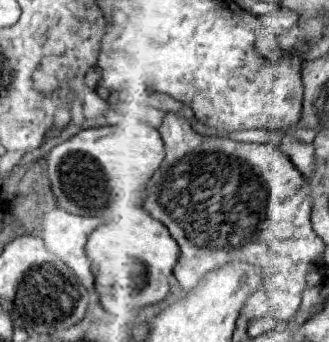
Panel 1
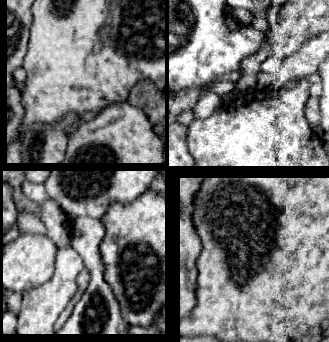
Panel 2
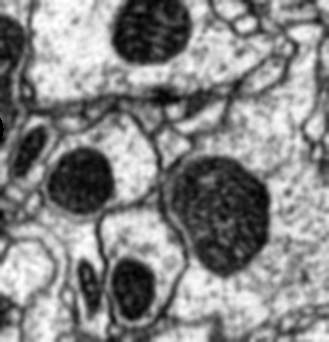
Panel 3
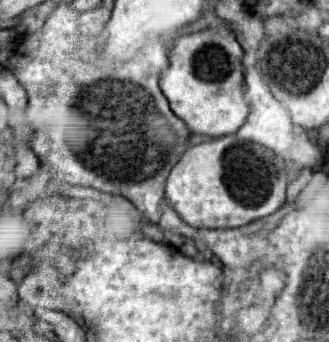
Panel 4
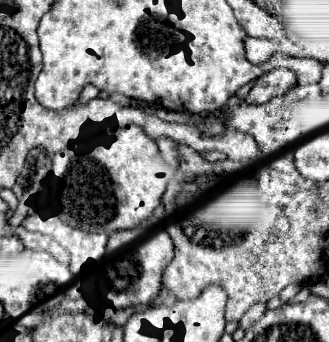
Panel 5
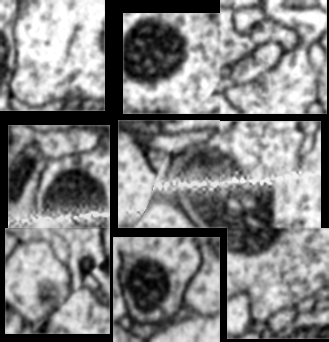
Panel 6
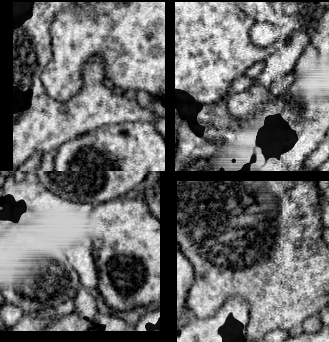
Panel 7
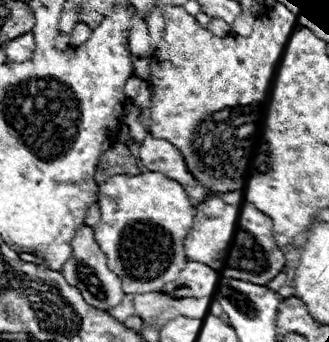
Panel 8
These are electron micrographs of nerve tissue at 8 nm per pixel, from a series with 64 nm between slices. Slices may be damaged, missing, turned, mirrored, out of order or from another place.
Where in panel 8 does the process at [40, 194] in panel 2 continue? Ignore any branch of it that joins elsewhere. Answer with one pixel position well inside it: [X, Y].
[122, 312]

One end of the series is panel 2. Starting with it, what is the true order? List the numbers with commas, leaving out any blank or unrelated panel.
2, 8, 3, 6, 5, 7, 4, 1

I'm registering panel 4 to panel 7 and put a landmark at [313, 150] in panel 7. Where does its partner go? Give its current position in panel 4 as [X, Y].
[24, 178]

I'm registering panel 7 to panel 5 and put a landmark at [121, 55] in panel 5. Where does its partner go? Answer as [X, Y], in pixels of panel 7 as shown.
[129, 49]

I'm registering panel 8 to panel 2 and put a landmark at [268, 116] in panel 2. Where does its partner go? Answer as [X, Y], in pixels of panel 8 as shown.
[185, 64]

